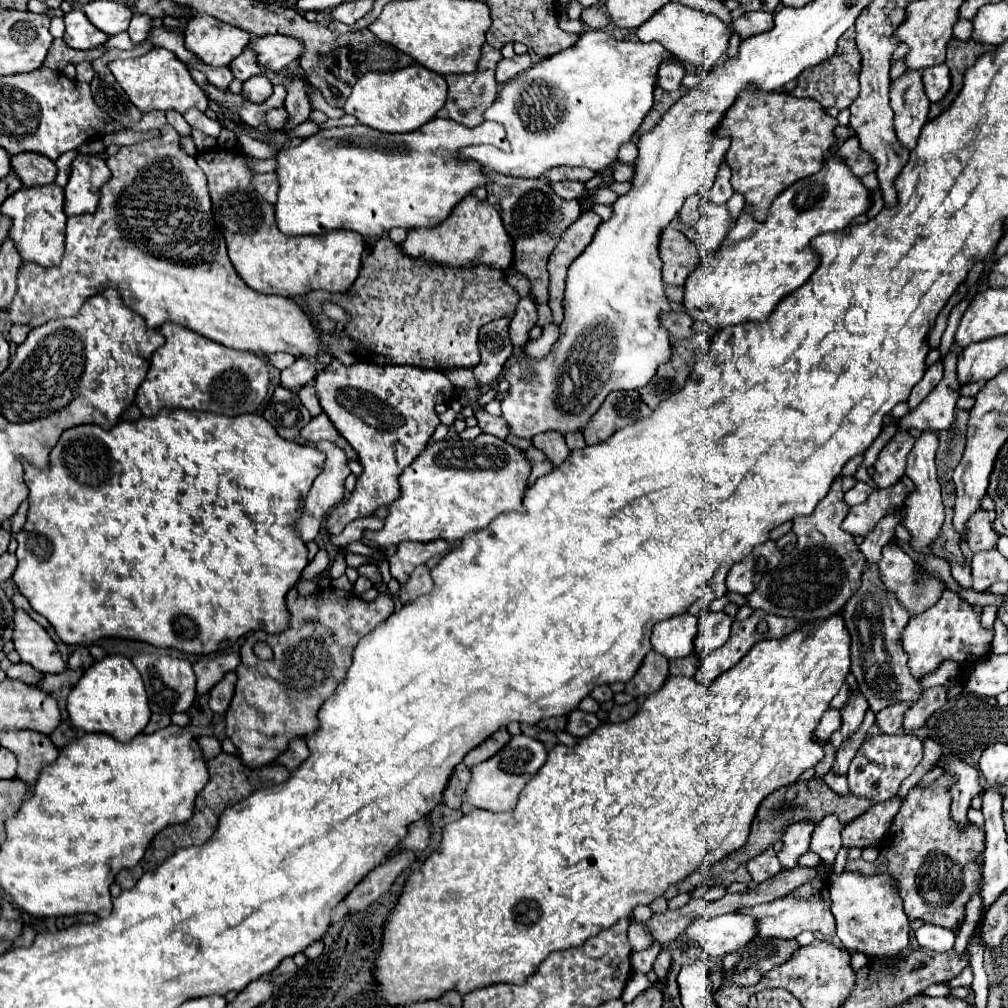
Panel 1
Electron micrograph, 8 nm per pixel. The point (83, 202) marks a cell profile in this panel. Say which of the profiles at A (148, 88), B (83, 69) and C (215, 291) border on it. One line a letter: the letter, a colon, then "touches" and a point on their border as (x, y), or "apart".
A: apart
B: apart
C: touches (100, 192)

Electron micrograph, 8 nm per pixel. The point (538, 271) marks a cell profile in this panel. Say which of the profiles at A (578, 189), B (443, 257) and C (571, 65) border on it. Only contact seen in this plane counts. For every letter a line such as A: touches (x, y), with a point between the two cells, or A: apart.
A: touches (562, 196)
B: touches (505, 229)
C: touches (511, 175)

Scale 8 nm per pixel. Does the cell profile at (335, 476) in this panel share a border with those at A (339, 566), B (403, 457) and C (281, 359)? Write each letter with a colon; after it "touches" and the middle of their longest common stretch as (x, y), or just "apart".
A: apart
B: touches (334, 506)
C: apart

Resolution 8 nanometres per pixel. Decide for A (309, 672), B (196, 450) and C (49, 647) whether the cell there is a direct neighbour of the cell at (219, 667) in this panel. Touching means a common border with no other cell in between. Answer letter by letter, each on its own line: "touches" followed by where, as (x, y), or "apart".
A: touches (240, 661)
B: touches (215, 653)
C: apart

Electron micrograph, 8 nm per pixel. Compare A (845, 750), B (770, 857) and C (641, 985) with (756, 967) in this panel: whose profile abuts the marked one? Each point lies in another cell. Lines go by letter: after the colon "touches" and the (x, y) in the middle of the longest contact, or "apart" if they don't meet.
A: apart
B: apart
C: apart

